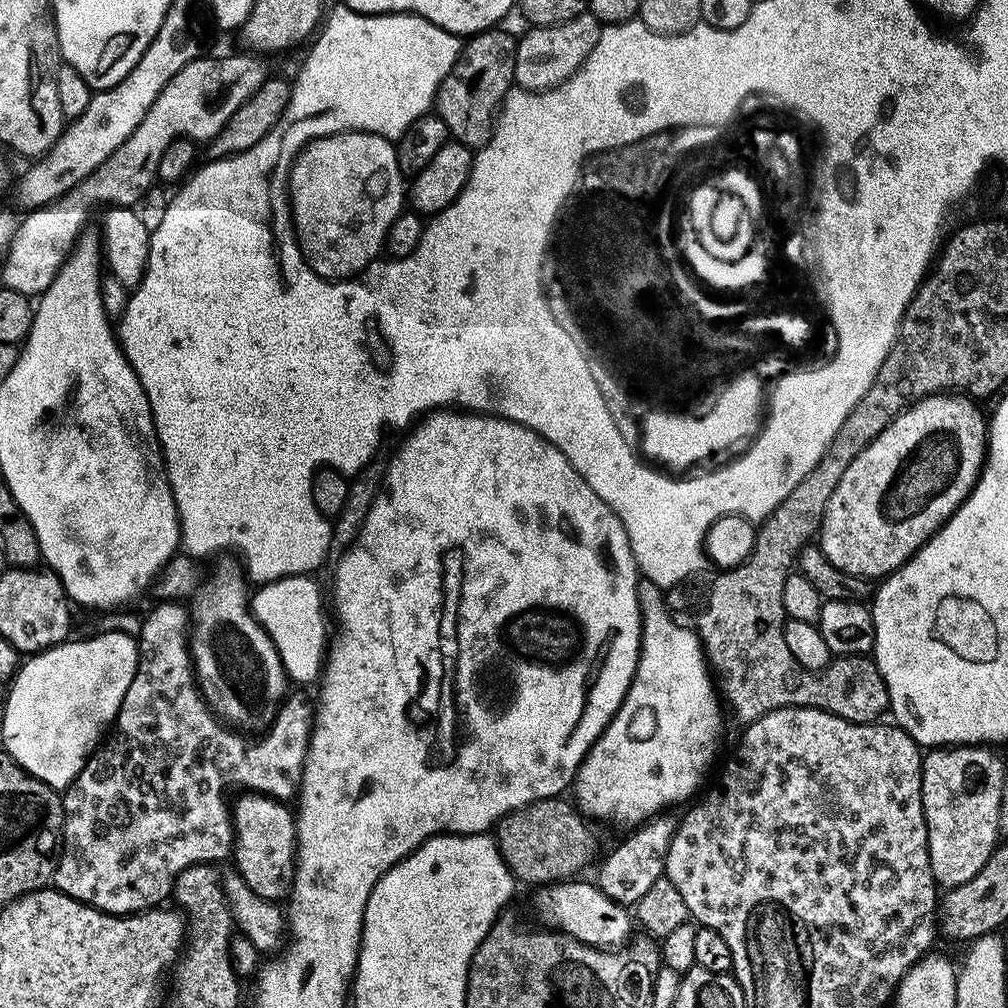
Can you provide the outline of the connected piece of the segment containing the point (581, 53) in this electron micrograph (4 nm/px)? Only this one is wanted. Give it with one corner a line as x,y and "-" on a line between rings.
588,10
581,12
572,20
529,27
527,29
529,32
524,37
521,35
516,41
515,83
529,92
544,92
566,82
584,65
590,50
594,50
601,27
601,21

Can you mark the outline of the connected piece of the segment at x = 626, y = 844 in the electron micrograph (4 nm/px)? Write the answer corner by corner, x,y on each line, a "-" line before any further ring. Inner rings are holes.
662,812
639,825
630,836
626,837
620,845
612,852
612,857
604,864
604,869
600,872
598,885
606,895
617,903
625,906
635,906
642,898
642,894
646,894
646,890
650,890
650,886
654,886
654,882
658,882
664,876
664,855
668,852
668,842
671,840
673,833
676,832
677,819
672,818
668,812

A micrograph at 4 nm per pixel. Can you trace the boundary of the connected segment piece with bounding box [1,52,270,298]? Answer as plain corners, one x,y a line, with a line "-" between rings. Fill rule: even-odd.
250,52
241,53
220,58
199,56
191,60
166,84
165,89
150,106
145,118
138,124
138,129
134,130
130,138
98,170
92,171
82,182
76,183
58,199
52,200
50,204
31,209
25,215
27,217
17,223
16,232
12,235
8,251
4,254
3,280
1,280
3,287
18,290
30,298
43,295
49,288
50,282
57,276
58,270
71,252
77,237
85,229
87,225
85,223
97,201
106,202
105,204
111,204
113,207
135,207
136,202
141,200
152,182
157,179
159,159
162,158
167,146
178,139
189,139
206,144
217,136
224,129
226,122
237,112
238,107
244,105
270,76
263,57

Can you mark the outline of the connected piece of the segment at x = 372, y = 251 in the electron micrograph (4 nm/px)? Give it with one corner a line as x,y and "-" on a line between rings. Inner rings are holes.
336,132
333,136
320,136
316,140
310,141
296,155
296,160
292,164
292,171
288,174
288,194
292,209
292,222
296,230
296,241
300,244
304,261
319,276
324,276
327,280
346,280
363,272
369,264
373,263
379,257
376,255
382,252
382,249
385,247
390,226
394,222
394,218
400,216
406,204
406,177
398,166
396,146
393,141
388,140
386,137
380,137
373,132

